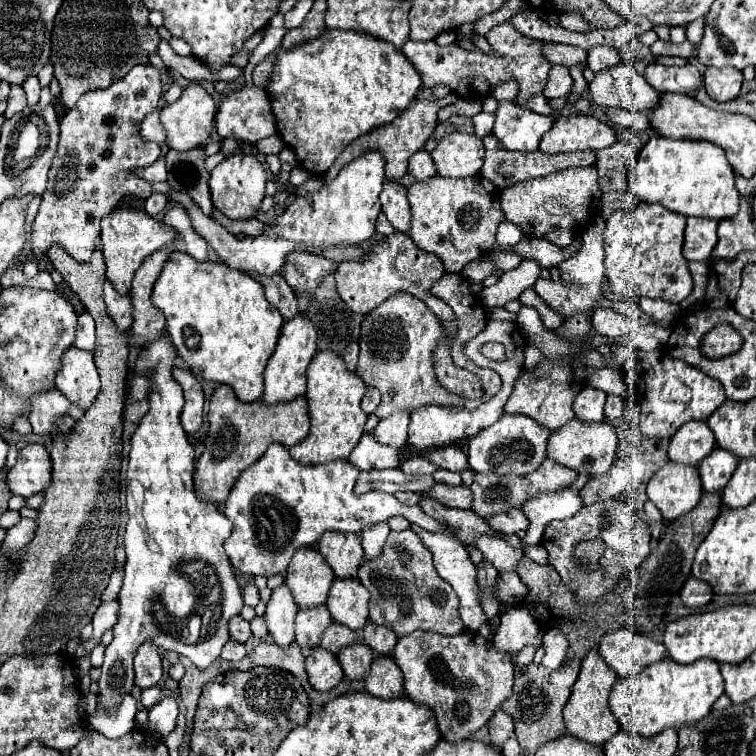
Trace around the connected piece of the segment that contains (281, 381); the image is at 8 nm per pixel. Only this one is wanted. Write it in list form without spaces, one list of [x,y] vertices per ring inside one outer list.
[[[295,315],[293,319],[283,323],[279,343],[265,369],[265,393],[263,393],[265,403],[279,403],[285,399],[291,401],[305,393],[305,381],[307,381],[305,371],[315,351],[317,351],[317,331],[307,315]]]

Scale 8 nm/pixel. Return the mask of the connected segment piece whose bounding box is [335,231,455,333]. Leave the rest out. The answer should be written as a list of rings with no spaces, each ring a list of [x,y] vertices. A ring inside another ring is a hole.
[[[395,231],[383,241],[377,241],[369,249],[365,249],[361,259],[339,263],[335,279],[337,279],[337,291],[341,299],[359,315],[367,315],[371,309],[381,305],[387,297],[391,297],[397,291],[409,291],[411,295],[423,299],[427,307],[433,309],[433,313],[443,319],[449,333],[455,333],[453,311],[431,293],[431,287],[443,275],[445,275],[445,267],[437,255],[419,249],[409,235]]]

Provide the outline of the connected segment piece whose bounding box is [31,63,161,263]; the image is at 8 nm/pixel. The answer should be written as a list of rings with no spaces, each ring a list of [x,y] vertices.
[[[151,63],[135,65],[123,79],[115,81],[107,89],[95,89],[87,91],[75,107],[71,107],[65,117],[61,119],[61,139],[59,139],[59,151],[53,159],[53,165],[49,169],[49,185],[45,193],[41,195],[41,207],[33,223],[31,233],[31,247],[35,257],[45,255],[49,245],[61,245],[69,255],[73,255],[75,261],[89,261],[93,249],[99,241],[99,221],[103,215],[113,211],[123,195],[137,195],[141,199],[147,199],[153,191],[151,185],[135,175],[131,171],[135,167],[147,167],[155,163],[161,155],[157,149],[157,143],[143,141],[139,135],[139,123],[147,113],[151,113],[161,99],[161,81],[159,81],[159,69]]]

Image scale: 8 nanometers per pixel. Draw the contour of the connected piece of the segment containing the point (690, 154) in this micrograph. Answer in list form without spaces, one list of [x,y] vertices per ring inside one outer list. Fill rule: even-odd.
[[[651,137],[637,157],[631,191],[641,201],[661,203],[669,211],[685,217],[709,217],[719,221],[739,211],[735,175],[725,159],[725,151],[713,143],[693,143],[693,139]]]

